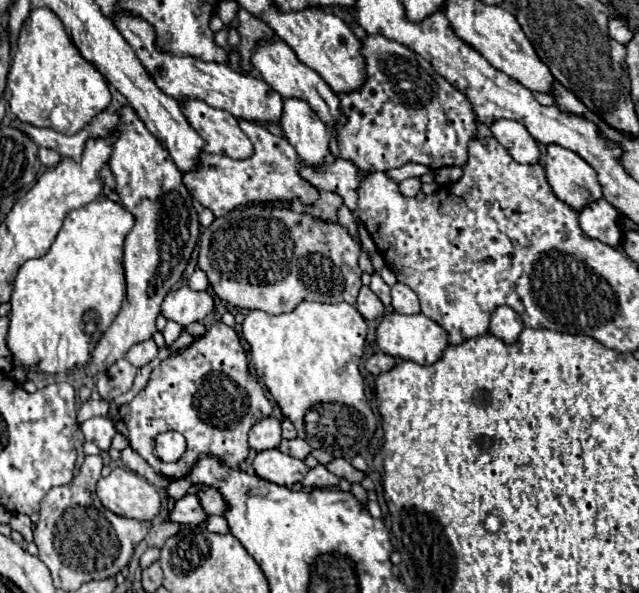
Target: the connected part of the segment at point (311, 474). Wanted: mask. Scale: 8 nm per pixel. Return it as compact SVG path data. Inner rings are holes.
M318 465L318 467L310 469L310 471L306 473L306 477L302 479L302 485L304 485L306 489L338 487L338 483L340 483L340 479L338 479L334 473L330 473L324 465Z

